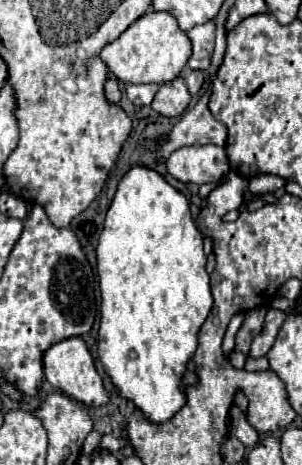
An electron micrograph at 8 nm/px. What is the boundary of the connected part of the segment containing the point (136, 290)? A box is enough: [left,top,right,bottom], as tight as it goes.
[97,166,213,424]

